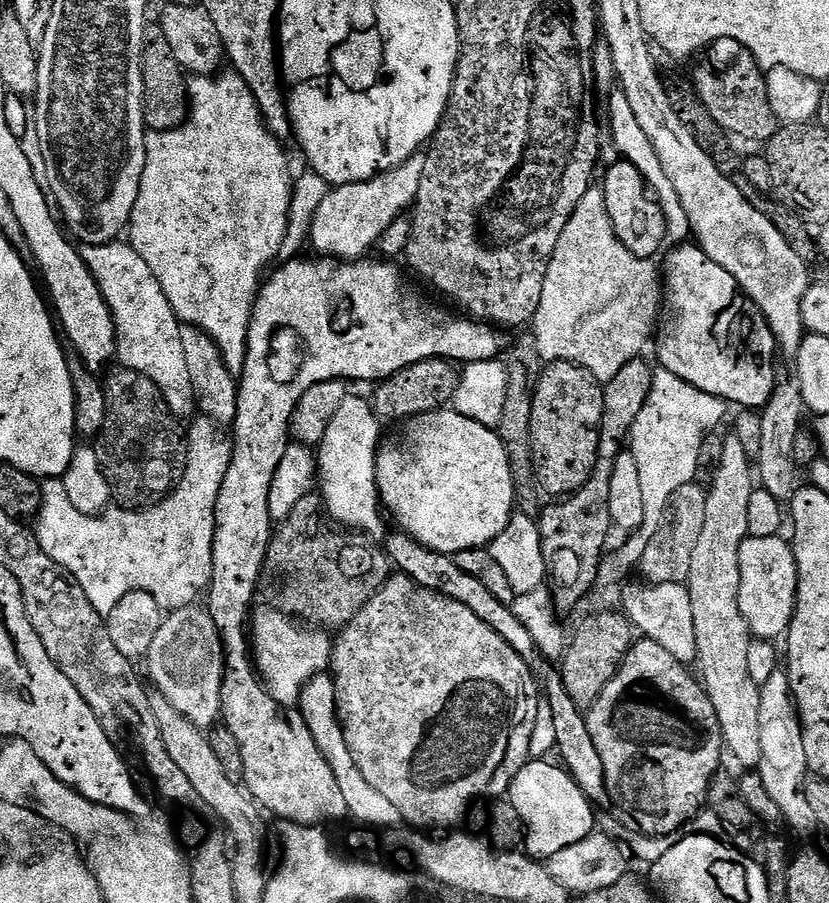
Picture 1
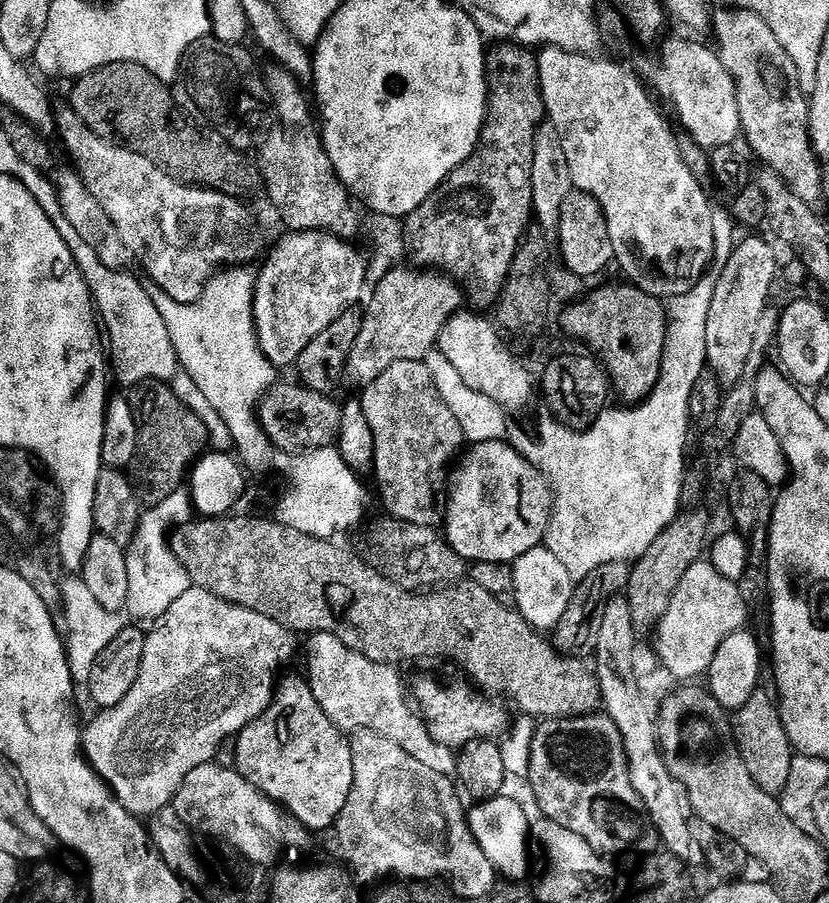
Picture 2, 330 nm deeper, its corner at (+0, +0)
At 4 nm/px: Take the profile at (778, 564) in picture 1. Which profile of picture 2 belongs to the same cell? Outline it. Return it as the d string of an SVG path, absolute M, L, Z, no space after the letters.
M701 558L686 570L678 590L670 602L670 610L654 629L656 644L654 652L669 677L677 676L680 682L692 682L695 676L703 677L718 646L730 638L730 634L741 631L748 620L748 608L744 605L741 585L730 578L722 578L718 570L707 559Z

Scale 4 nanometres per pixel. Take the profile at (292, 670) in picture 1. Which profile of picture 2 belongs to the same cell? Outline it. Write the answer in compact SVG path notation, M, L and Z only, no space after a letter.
M315 633L308 644L308 672L306 679L312 685L312 693L322 706L326 718L334 722L345 734L370 730L374 734L382 734L382 738L390 738L390 742L398 742L410 758L418 758L422 766L430 766L430 770L438 770L438 774L455 777L457 753L448 748L445 744L440 744L430 734L427 723L419 711L412 709L412 704L408 701L408 692L404 689L404 680L399 676L397 669L391 664L375 664L362 654L350 650L338 638L332 634Z

